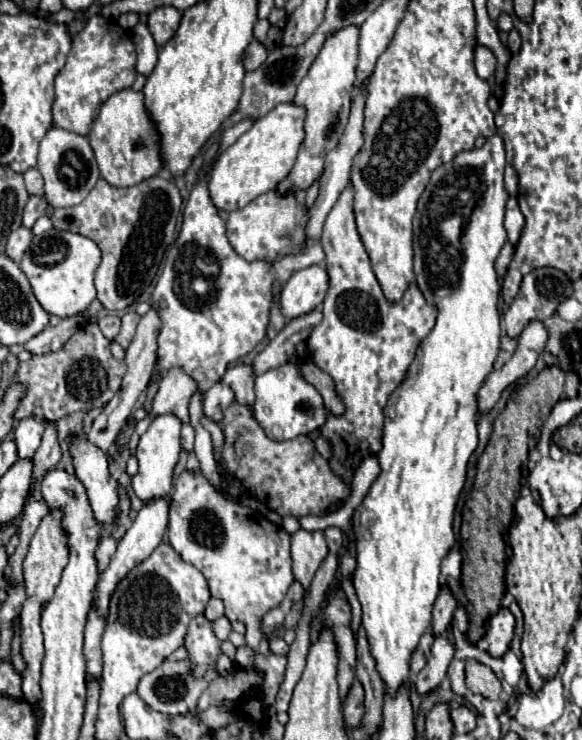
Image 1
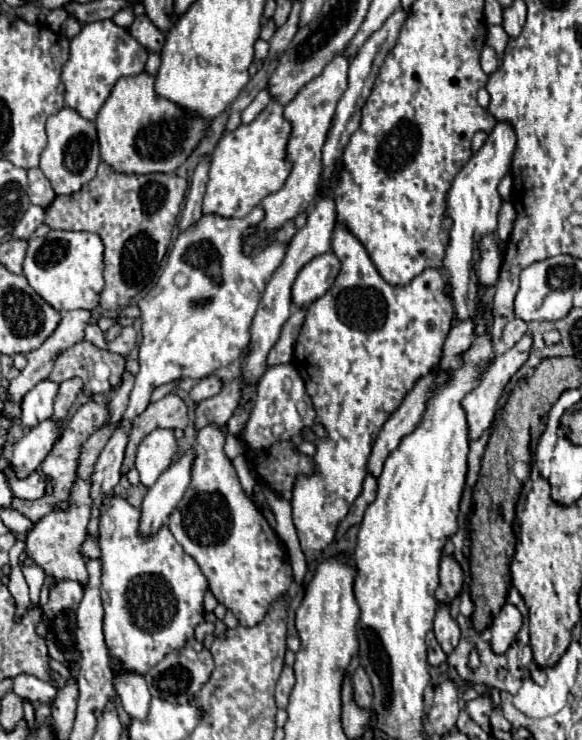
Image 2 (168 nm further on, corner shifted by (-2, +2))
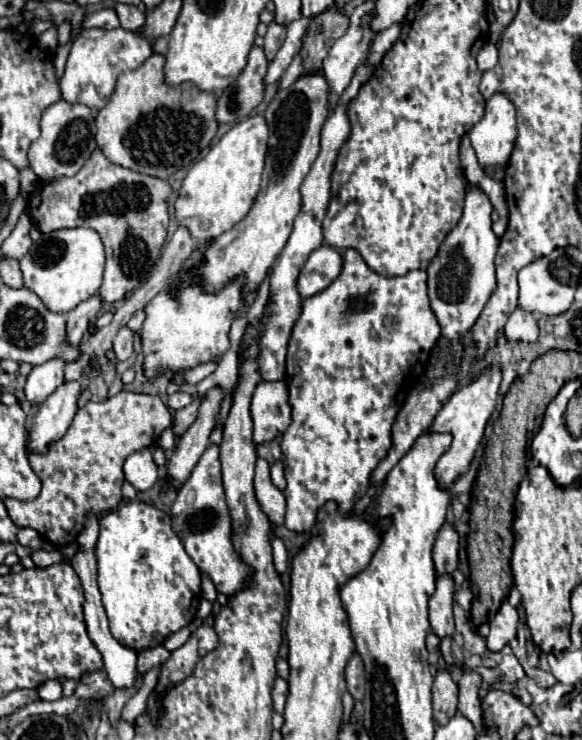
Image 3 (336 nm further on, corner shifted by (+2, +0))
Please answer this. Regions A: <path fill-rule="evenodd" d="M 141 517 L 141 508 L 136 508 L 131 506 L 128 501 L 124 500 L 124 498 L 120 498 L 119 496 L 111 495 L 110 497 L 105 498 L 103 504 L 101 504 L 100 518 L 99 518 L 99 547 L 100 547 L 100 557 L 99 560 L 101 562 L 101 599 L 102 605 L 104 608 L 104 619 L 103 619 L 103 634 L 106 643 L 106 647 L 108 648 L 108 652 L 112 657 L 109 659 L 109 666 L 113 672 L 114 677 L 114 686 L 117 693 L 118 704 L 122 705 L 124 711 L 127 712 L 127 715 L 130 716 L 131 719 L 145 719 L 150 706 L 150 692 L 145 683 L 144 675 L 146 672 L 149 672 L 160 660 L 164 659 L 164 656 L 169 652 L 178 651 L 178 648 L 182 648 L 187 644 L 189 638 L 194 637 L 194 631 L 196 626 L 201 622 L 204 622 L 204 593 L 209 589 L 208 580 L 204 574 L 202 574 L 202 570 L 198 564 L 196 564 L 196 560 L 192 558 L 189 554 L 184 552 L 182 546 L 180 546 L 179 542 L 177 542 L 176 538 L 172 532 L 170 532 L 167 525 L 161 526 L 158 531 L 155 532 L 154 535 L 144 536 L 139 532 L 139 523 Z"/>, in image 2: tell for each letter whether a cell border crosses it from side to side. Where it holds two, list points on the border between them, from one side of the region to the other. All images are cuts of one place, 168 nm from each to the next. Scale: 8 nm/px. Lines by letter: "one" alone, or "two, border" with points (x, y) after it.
A: two, border (112, 658), (119, 663), (118, 666), (120, 668), (133, 670), (143, 675)

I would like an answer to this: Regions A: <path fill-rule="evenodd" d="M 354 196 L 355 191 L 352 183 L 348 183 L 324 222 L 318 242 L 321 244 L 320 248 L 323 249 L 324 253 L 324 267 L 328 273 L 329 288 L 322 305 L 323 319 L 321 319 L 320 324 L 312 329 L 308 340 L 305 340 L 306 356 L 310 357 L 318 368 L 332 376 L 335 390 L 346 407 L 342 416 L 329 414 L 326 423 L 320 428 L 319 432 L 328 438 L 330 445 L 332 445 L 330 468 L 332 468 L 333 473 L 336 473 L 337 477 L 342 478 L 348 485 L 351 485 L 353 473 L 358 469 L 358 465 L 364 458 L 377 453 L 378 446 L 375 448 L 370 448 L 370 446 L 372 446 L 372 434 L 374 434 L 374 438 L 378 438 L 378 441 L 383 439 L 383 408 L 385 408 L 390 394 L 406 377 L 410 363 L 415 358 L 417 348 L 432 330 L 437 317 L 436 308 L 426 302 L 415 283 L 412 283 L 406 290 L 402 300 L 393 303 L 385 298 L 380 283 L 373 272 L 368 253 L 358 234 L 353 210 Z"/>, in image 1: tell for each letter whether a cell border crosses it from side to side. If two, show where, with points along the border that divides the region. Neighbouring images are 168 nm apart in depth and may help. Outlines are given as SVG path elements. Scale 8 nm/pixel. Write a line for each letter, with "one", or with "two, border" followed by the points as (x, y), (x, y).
A: one

